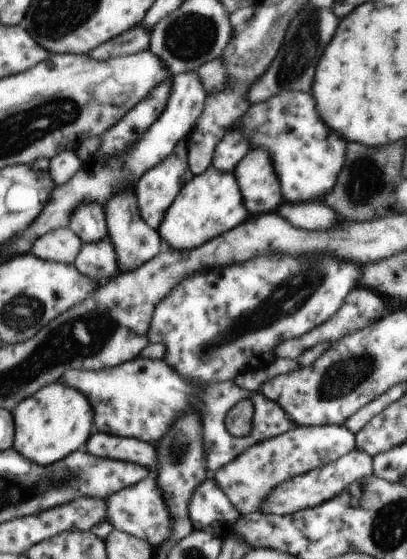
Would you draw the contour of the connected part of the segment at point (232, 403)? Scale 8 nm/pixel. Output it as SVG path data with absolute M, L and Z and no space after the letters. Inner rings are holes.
M138 357L113 368L68 373L66 377L60 377L60 383L79 390L90 399L96 431L136 438L153 445L184 412L198 410L203 419L203 448L211 476L246 449L294 426L286 412L274 400L262 396L260 391L242 389L230 380L207 388L194 386L163 359Z

